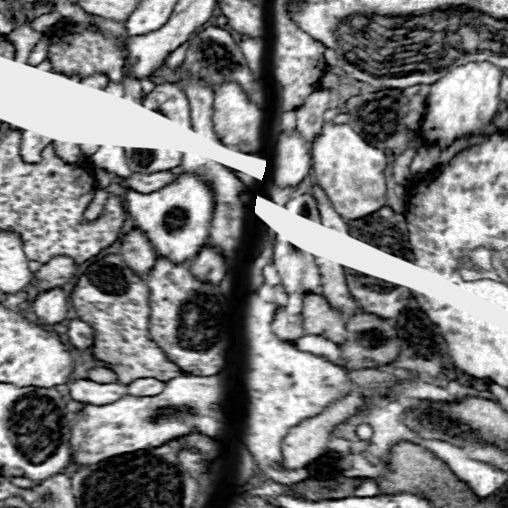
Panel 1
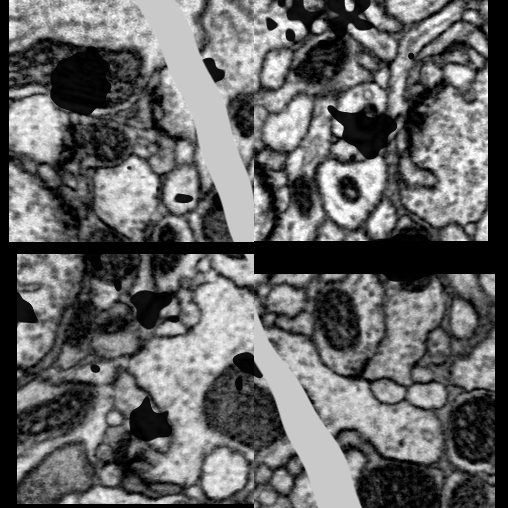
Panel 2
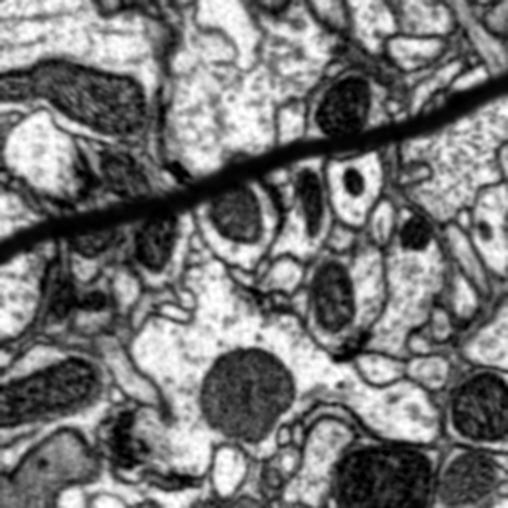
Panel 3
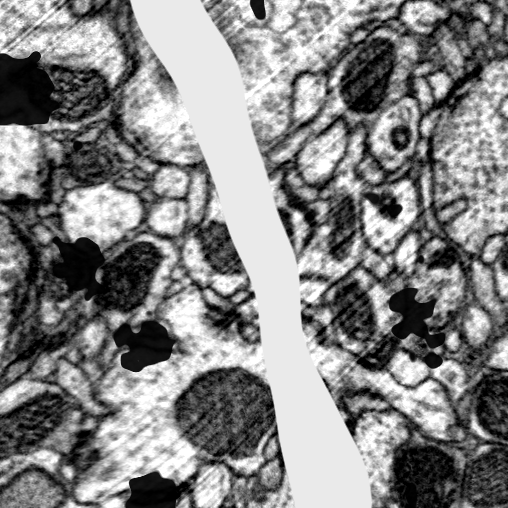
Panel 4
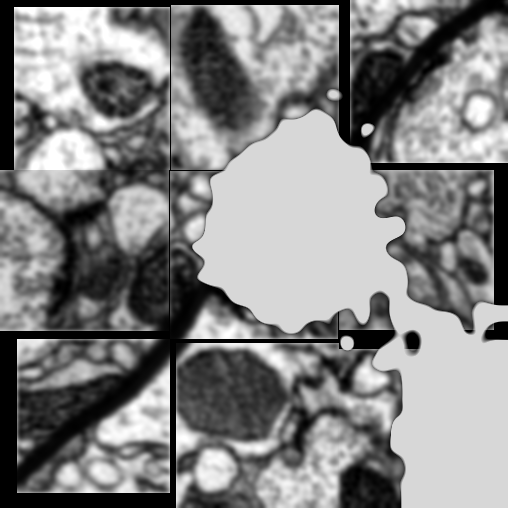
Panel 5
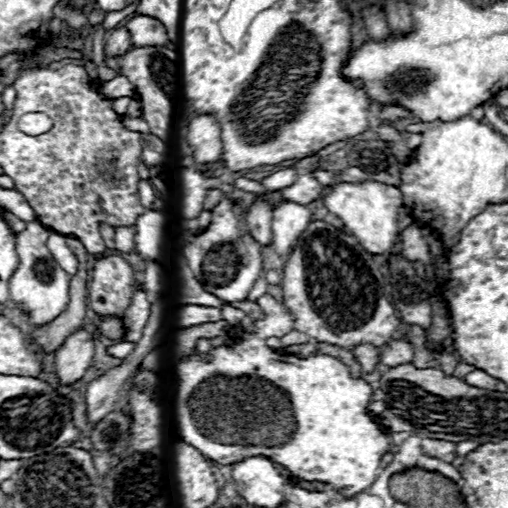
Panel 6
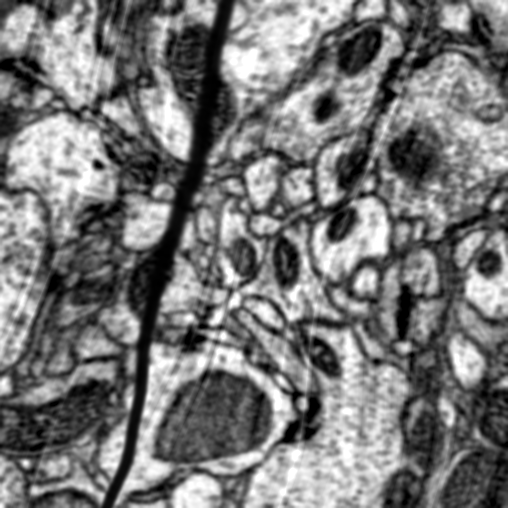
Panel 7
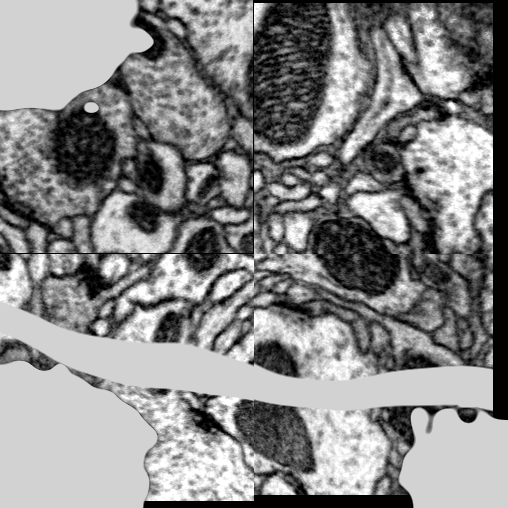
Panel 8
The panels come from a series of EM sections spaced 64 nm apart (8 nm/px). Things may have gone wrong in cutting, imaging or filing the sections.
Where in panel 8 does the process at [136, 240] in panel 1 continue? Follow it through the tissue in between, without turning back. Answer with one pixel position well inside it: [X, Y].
[114, 265]

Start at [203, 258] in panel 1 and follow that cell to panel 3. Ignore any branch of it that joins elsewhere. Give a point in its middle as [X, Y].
[339, 238]

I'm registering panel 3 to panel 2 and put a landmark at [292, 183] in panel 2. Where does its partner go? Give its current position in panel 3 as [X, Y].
[296, 176]

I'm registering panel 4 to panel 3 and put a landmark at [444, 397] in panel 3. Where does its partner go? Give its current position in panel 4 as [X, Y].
[464, 398]

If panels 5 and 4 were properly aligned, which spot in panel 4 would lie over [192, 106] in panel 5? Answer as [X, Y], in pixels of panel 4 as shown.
[153, 108]

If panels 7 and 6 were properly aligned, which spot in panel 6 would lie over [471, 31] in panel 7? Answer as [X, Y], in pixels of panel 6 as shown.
[54, 46]

